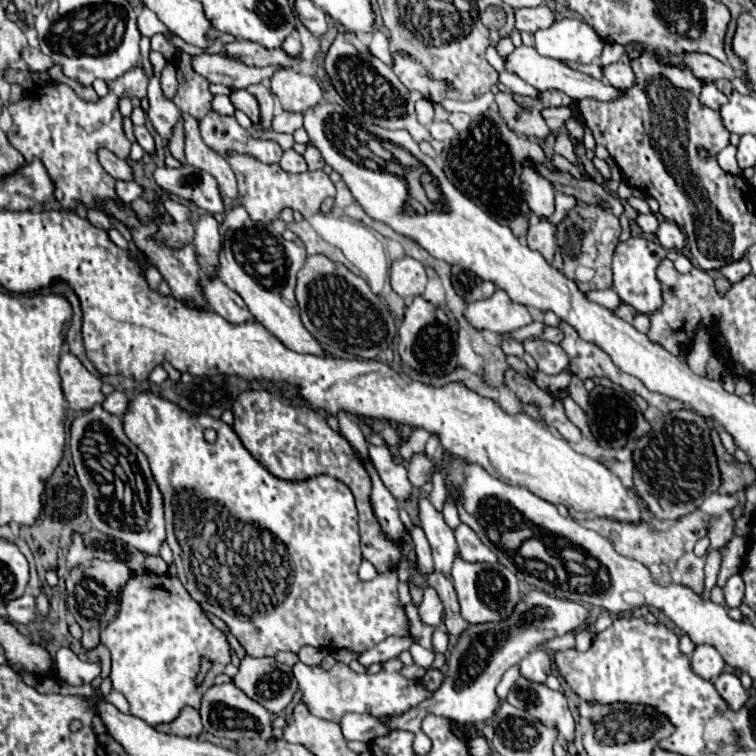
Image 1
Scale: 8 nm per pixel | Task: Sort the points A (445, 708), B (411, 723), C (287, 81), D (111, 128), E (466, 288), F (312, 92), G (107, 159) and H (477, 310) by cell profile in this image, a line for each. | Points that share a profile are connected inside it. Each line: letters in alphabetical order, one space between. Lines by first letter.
A B
C F
D
E
G
H

